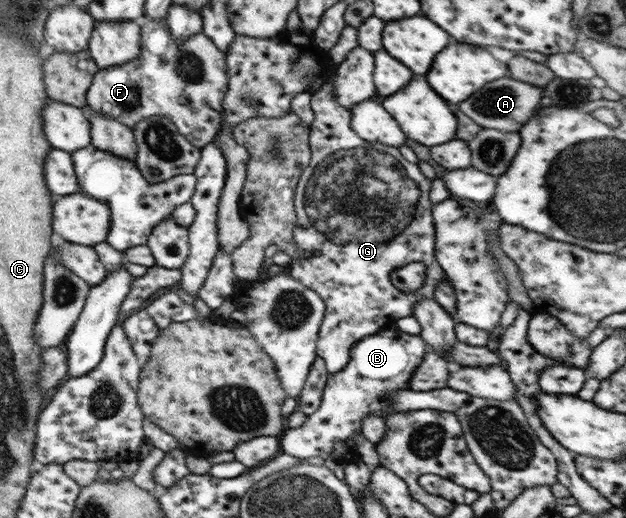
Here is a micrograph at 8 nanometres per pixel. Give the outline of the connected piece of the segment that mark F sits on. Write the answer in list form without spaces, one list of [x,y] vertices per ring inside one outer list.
[[[142,16],[138,22],[141,24],[139,57],[121,66],[99,69],[85,96],[87,106],[104,118],[117,120],[130,128],[155,114],[167,116],[177,126],[181,138],[201,149],[213,142],[222,127],[223,98],[228,86],[226,52],[222,52],[202,32],[183,40],[182,44],[176,44],[164,18],[155,20]]]

